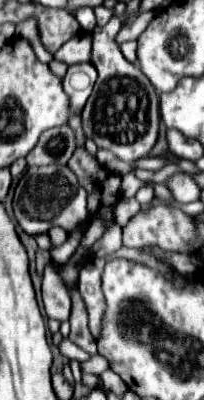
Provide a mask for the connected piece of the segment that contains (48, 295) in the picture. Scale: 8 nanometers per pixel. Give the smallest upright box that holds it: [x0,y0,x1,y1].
[43,264,71,320]

